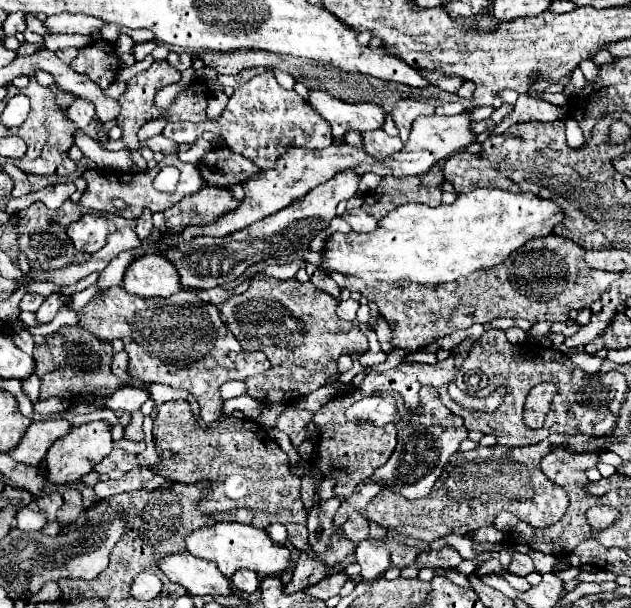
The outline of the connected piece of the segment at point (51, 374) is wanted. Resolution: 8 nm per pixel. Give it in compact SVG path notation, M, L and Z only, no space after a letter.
M62 327L56 335L46 337L46 345L34 349L36 375L42 381L40 399L46 397L62 397L70 403L92 403L112 395L120 381L112 375L112 345L108 341L100 341L92 337L92 333L80 327Z

